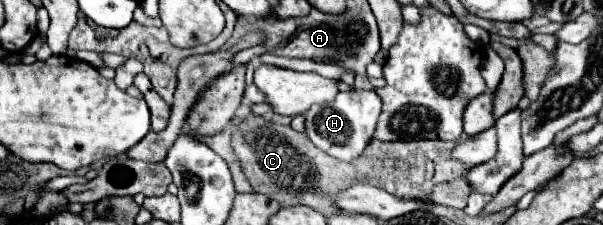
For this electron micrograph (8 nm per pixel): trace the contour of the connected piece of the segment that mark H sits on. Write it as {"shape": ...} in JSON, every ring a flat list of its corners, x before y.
{"shape":[[351,89,347,93,337,93,337,97,331,103,313,105,305,113,305,133,327,155,341,161,353,161,373,139,379,113,381,113,381,99,375,91]]}

